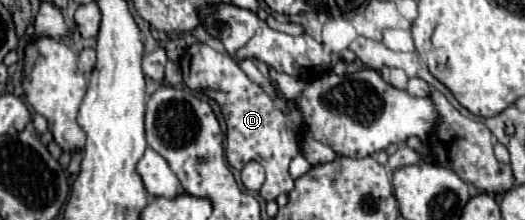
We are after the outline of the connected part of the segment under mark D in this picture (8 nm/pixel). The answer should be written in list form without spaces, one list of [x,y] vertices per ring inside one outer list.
[[[195,44],[189,48],[189,72],[185,74],[185,84],[191,90],[203,90],[209,98],[213,98],[223,112],[227,122],[227,160],[233,168],[241,170],[249,160],[263,164],[267,172],[267,180],[263,182],[259,194],[269,202],[279,194],[287,194],[293,190],[293,180],[287,172],[293,156],[299,154],[299,144],[295,134],[301,132],[301,112],[297,104],[291,108],[291,114],[283,114],[273,108],[273,100],[247,78],[247,74],[239,68],[239,64],[211,46]]]

